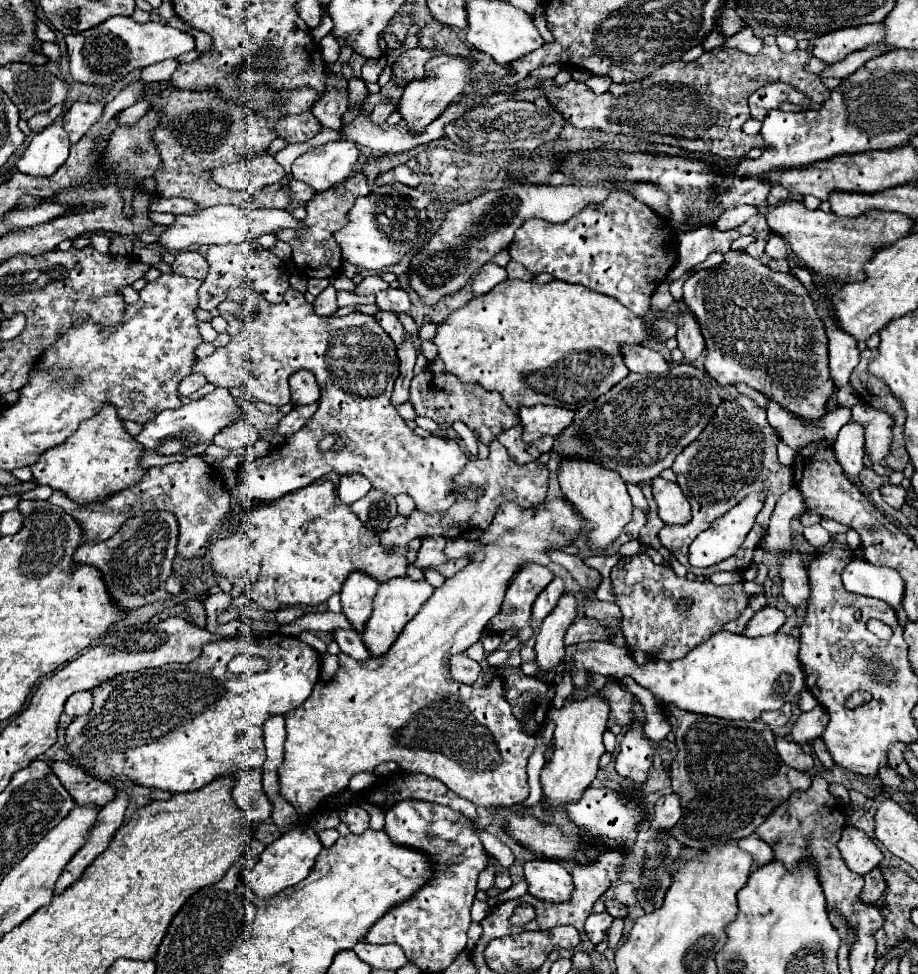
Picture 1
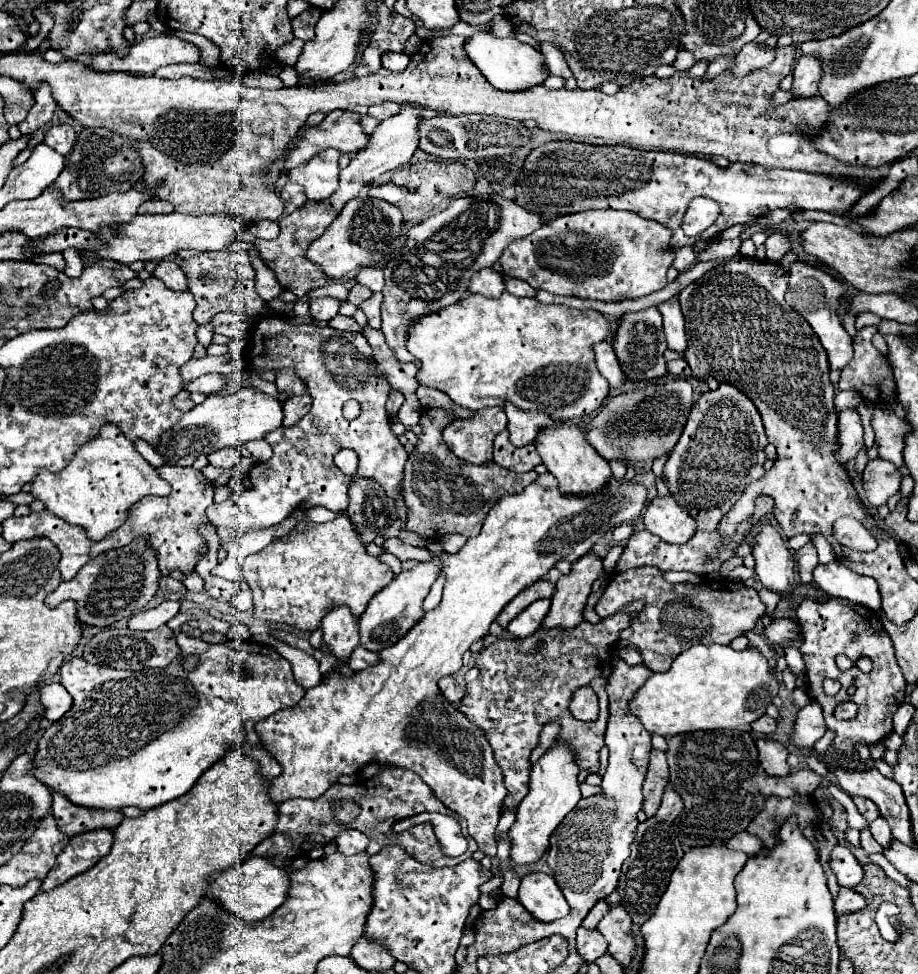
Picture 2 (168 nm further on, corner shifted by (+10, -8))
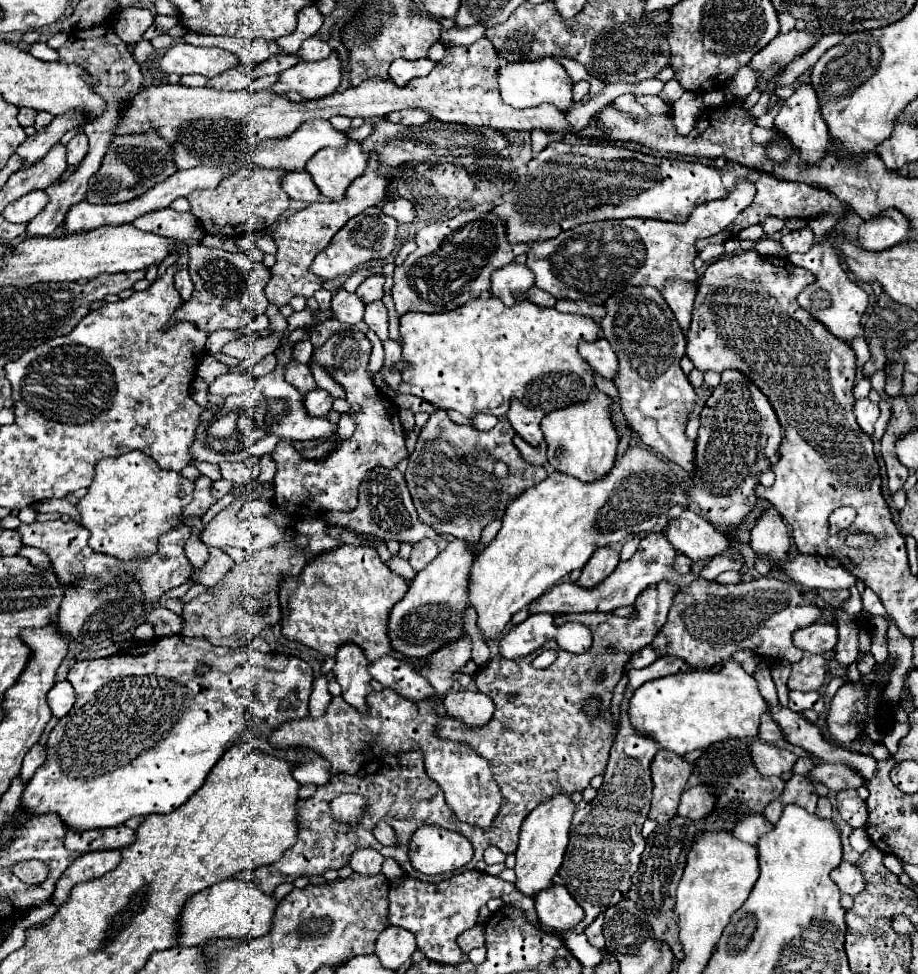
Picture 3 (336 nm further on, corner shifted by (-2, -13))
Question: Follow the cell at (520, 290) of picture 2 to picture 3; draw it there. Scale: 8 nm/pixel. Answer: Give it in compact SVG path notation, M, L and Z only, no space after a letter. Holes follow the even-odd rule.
M531 287L529 293L527 293L527 299L535 305L541 305L541 307L555 307L555 297L551 297L547 291L539 289L539 287Z

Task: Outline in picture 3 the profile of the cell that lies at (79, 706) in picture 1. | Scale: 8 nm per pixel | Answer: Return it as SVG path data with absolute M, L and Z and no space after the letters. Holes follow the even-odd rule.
M69 681L55 683L51 687L51 691L47 693L47 703L49 703L49 707L57 719L65 717L75 703L75 691L73 691L71 683Z

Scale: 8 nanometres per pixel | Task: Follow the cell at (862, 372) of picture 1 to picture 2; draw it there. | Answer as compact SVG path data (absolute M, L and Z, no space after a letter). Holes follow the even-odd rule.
M865 326L863 330L857 332L855 340L853 340L853 348L855 348L855 356L853 360L841 370L841 380L839 380L839 390L855 390L859 392L865 400L881 400L881 402L889 402L891 398L895 398L895 382L889 370L889 364L885 360L885 356L873 346L871 338L877 332L875 326Z

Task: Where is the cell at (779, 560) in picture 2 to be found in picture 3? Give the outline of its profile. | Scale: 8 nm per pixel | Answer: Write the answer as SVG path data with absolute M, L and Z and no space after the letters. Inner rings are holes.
M771 505L761 513L761 517L755 521L751 529L751 549L757 555L767 555L771 559L785 559L791 549L791 537L789 527L781 519L779 511Z

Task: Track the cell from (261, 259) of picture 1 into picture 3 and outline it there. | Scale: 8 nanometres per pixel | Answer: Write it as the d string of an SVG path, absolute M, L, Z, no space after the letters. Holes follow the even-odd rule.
M201 243L189 247L189 275L195 283L195 291L175 313L173 321L191 321L205 333L221 329L241 329L249 325L257 315L265 313L269 305L263 289L269 281L269 269L263 263L253 263L245 253L229 253L223 249L211 249Z

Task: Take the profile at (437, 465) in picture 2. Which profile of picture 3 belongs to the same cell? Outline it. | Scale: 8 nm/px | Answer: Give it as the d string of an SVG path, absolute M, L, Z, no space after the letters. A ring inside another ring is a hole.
M433 411L419 433L417 447L409 455L409 465L405 471L407 487L419 519L437 533L447 533L473 543L479 541L487 523L501 519L507 505L515 497L547 477L543 467L527 465L527 461L523 461L513 445L513 437L515 431L505 417L501 417L491 431L483 433L473 427L453 423L445 411ZM477 451L485 451L487 457L479 459ZM495 461L503 461L509 467L505 479L495 477Z

